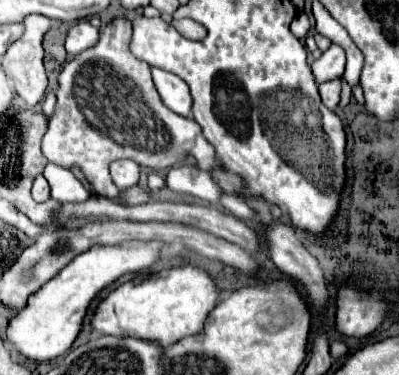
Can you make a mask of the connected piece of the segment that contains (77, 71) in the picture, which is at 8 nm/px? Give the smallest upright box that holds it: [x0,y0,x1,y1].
[42,17,244,199]

